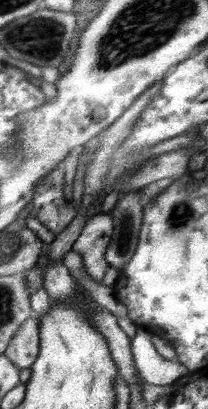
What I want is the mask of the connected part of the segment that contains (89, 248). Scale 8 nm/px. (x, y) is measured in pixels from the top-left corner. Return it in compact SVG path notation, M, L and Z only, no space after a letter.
M97 212L85 223L71 249L81 255L85 271L97 282L103 279L110 266L105 260L105 251L111 241L113 227L115 224L110 214Z

